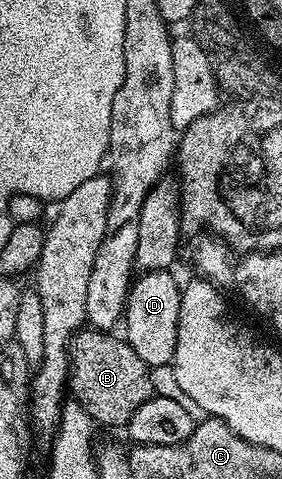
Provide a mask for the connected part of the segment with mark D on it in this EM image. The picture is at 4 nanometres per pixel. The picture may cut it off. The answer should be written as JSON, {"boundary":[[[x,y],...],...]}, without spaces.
{"boundary":[[[145,271],[132,282],[131,291],[127,295],[127,309],[125,312],[125,338],[133,353],[141,357],[147,366],[158,369],[172,362],[175,358],[175,346],[177,345],[177,317],[181,313],[181,283],[174,279],[171,271]]]}

